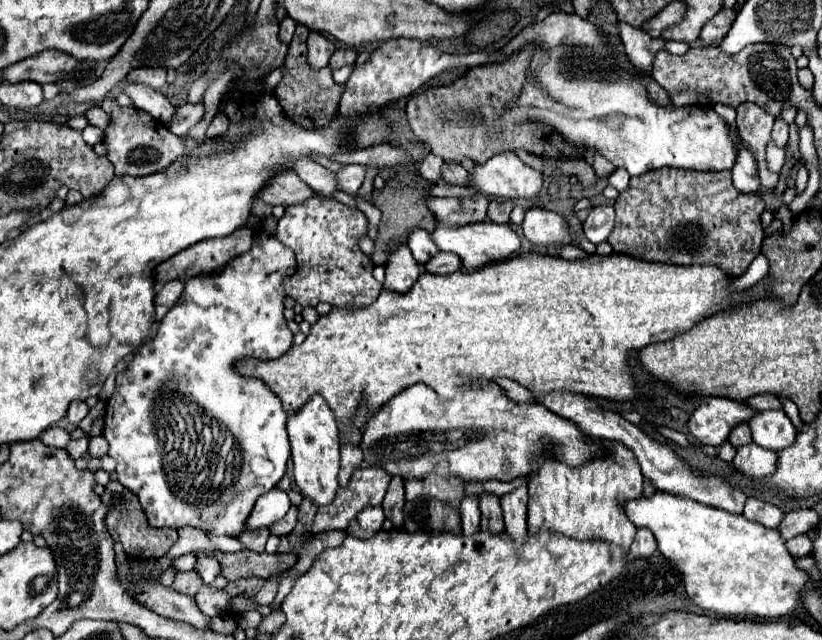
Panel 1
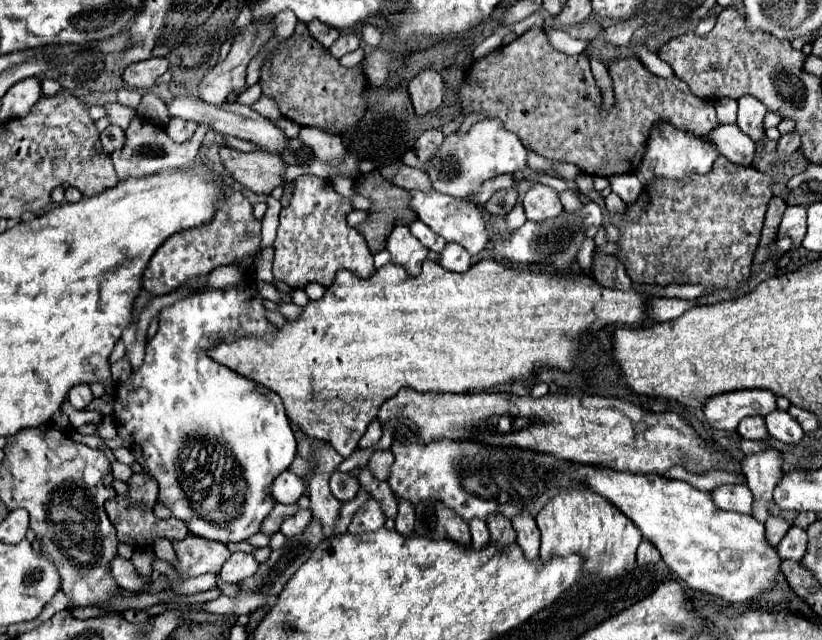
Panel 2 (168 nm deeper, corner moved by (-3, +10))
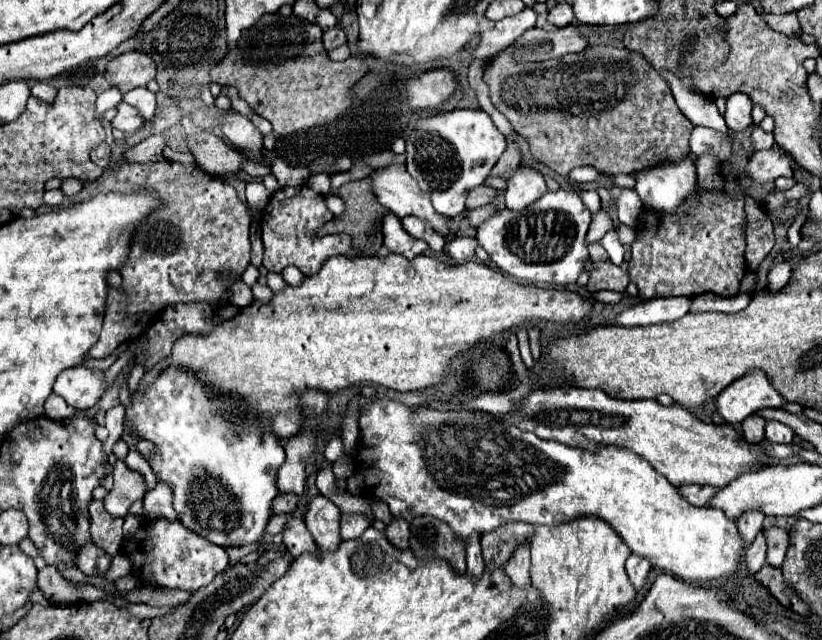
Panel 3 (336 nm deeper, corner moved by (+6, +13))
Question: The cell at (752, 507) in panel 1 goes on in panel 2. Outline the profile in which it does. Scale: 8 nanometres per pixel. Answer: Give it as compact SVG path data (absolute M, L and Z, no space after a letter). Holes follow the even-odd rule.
M724 484L712 490L712 500L724 510L734 510L740 514L752 514L752 492L742 484Z

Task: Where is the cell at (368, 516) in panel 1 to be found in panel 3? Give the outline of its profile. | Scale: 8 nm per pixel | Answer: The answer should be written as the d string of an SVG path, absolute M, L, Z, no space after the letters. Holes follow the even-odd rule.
M343 515L341 517L341 537L357 539L365 529L369 527L369 521L363 515Z

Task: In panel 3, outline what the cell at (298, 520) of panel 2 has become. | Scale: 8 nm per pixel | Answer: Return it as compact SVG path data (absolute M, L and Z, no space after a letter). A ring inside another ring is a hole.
M293 517L287 523L287 527L283 529L283 535L285 535L285 545L293 557L299 557L301 553L317 551L317 543L313 541L313 537L301 517Z

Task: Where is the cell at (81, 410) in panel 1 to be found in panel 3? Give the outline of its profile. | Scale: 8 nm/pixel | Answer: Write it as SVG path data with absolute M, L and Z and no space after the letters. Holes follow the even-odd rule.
M83 363L59 373L53 391L75 409L91 409L105 391L105 371L89 369Z

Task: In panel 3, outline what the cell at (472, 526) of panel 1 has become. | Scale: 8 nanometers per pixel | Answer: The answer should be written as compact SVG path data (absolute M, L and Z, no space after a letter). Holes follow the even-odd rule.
M471 539L471 543L467 543L467 573L475 579L479 579L485 571L485 563L481 557L481 545L479 539Z

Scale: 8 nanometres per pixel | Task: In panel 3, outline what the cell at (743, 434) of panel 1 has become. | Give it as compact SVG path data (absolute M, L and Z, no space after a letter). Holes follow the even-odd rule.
M751 415L751 417L747 417L743 421L741 431L743 431L745 441L749 441L749 443L761 443L763 435L765 435L765 421L759 415Z

